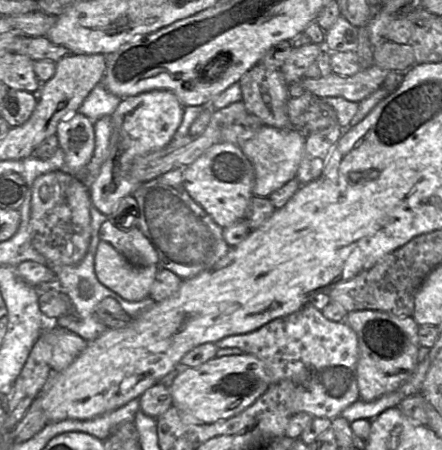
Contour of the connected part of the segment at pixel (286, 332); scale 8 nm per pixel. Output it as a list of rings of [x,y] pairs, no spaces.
[[[311,305],[277,318],[255,331],[228,336],[215,344],[218,348],[239,348],[245,354],[260,359],[271,384],[292,381],[295,384],[293,399],[285,403],[292,415],[305,412],[313,417],[333,419],[360,400],[356,333],[346,322],[330,321]]]

